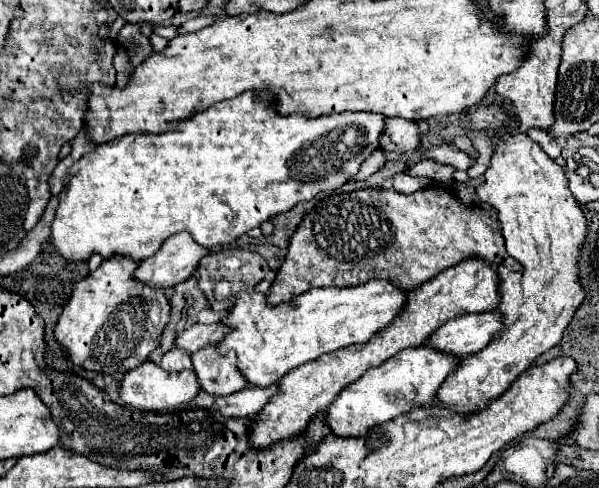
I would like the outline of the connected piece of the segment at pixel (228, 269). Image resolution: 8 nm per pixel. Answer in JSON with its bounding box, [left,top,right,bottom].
[195,250,269,312]

